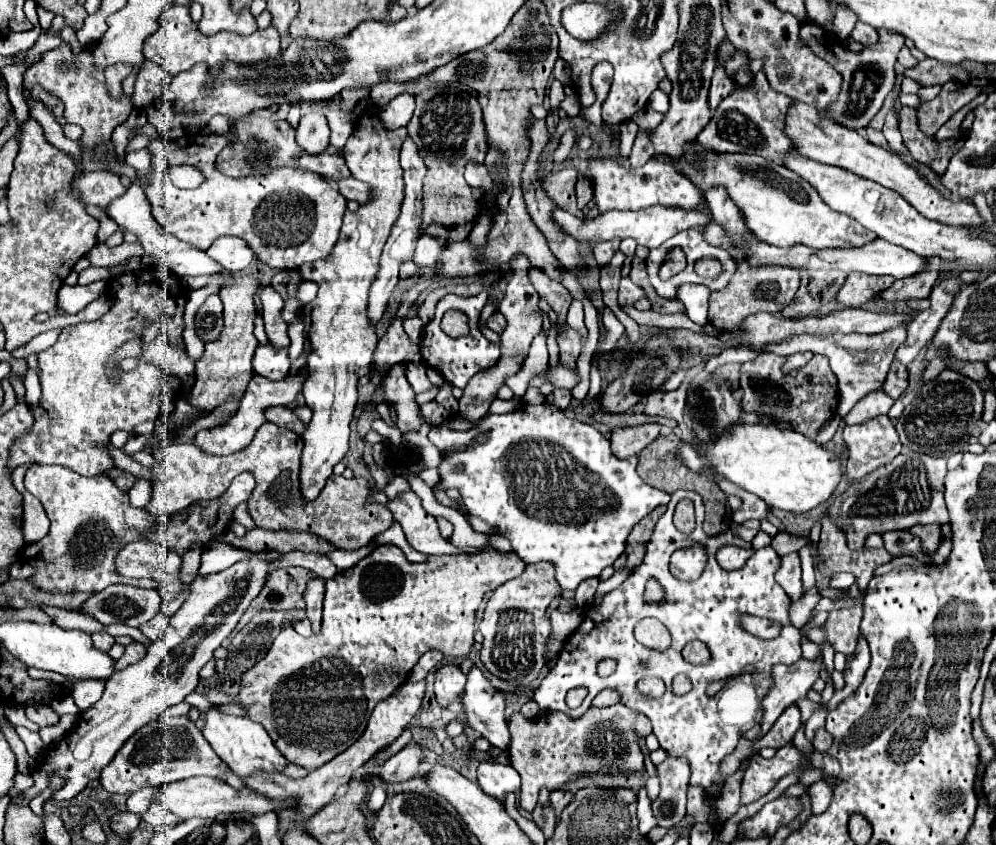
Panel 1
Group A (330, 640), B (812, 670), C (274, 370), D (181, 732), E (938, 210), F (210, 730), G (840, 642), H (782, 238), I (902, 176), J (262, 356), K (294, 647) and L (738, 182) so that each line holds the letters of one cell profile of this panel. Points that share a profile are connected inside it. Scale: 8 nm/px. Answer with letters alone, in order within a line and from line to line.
A K
B
C J
D
E I
F
G
H L

